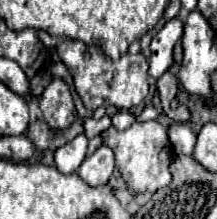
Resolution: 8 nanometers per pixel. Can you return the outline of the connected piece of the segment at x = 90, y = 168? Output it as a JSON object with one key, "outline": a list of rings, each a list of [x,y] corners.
{"outline":[[[101,146],[95,154],[87,156],[83,164],[79,166],[77,174],[87,182],[89,186],[103,186],[109,182],[111,174],[115,170],[115,156],[109,146]]]}

